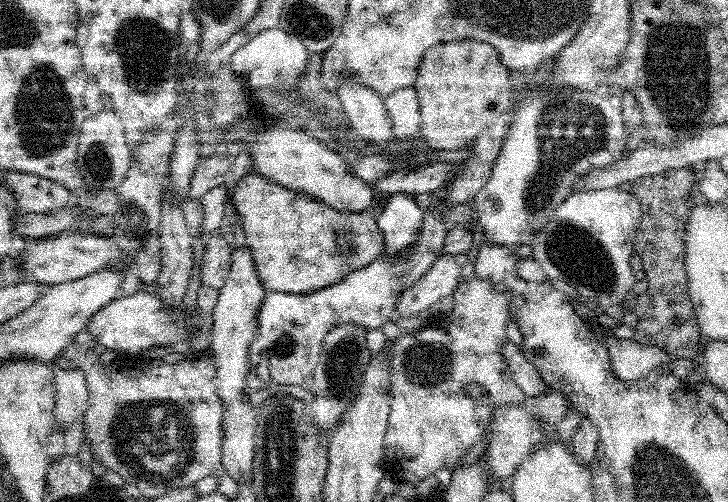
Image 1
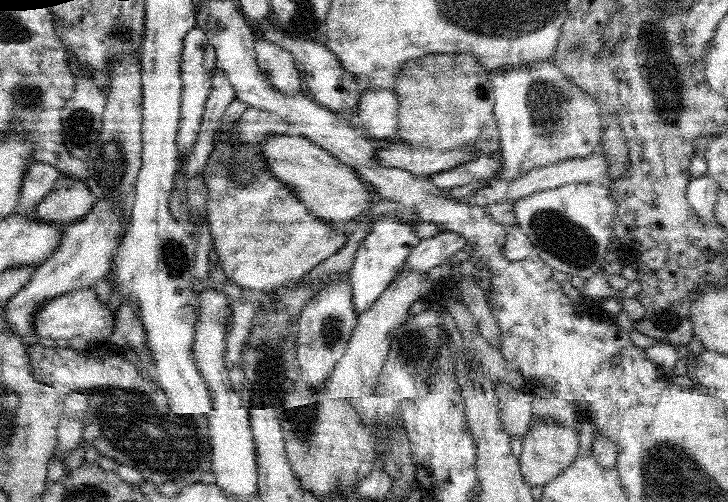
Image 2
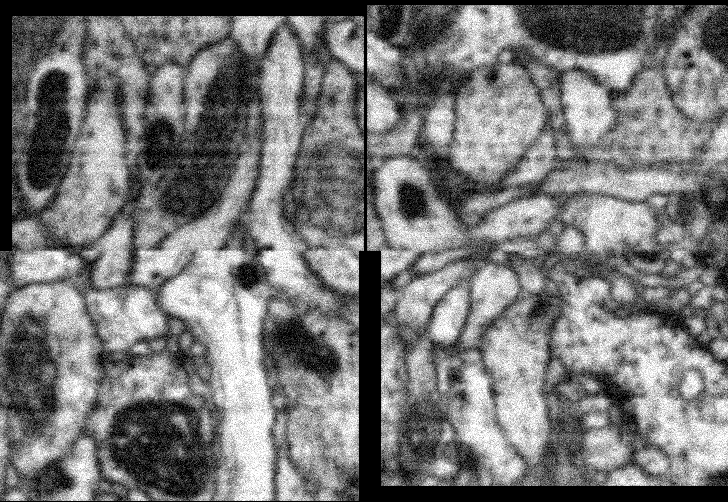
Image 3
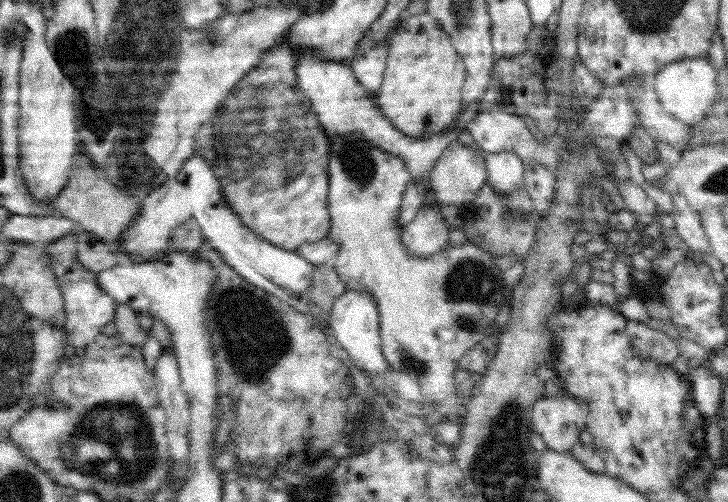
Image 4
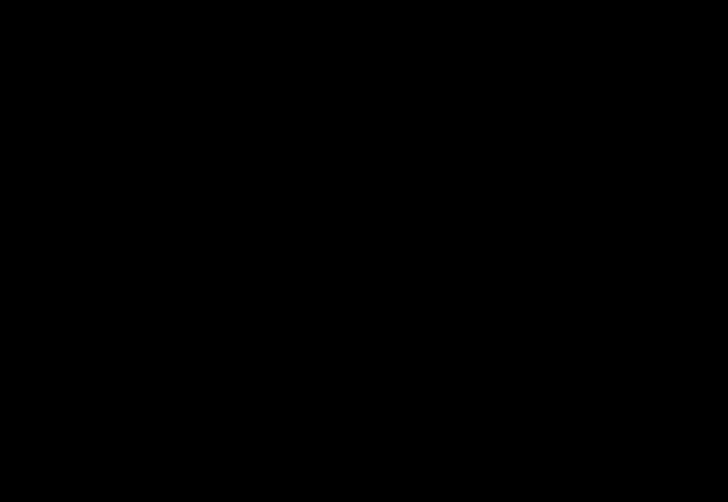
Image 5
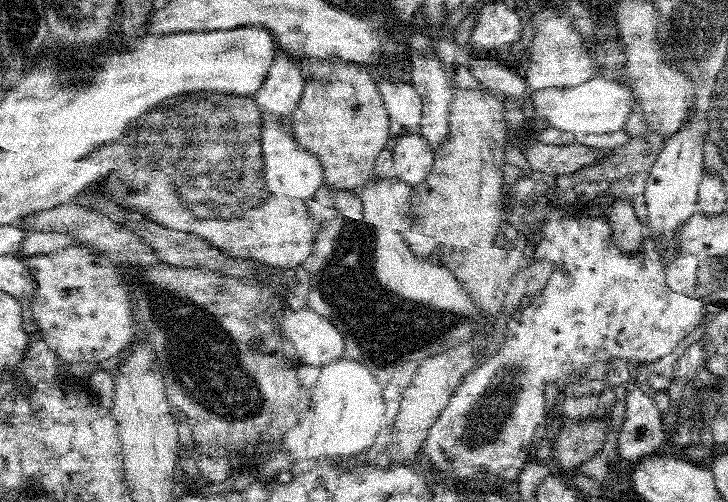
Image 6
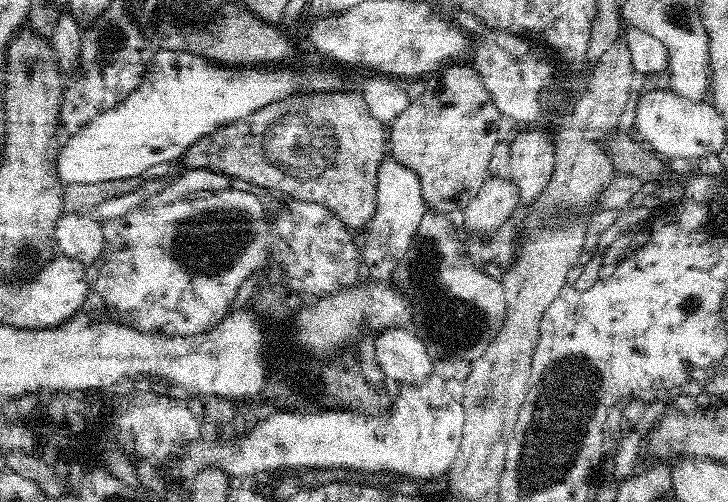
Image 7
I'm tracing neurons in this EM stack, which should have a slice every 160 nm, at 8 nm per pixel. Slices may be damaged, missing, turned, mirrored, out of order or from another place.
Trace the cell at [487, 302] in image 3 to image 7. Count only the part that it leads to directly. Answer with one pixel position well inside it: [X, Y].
[498, 199]

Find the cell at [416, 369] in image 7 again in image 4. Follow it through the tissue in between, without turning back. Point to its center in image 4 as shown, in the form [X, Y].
[198, 192]

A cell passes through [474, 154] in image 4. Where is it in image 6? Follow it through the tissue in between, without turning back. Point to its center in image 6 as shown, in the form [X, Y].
[413, 155]

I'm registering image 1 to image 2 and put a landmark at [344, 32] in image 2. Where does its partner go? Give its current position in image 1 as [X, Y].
[360, 23]

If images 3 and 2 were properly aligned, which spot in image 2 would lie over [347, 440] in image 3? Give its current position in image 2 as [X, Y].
[331, 424]

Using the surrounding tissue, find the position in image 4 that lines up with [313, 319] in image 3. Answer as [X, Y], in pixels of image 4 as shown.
[278, 311]

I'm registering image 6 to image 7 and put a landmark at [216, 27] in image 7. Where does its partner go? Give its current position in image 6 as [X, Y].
[98, 4]

